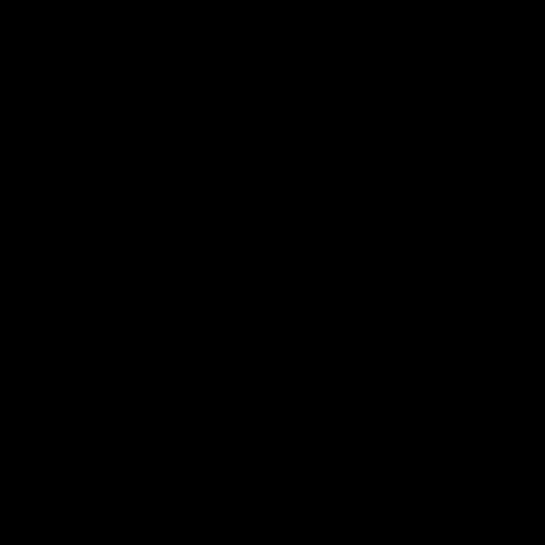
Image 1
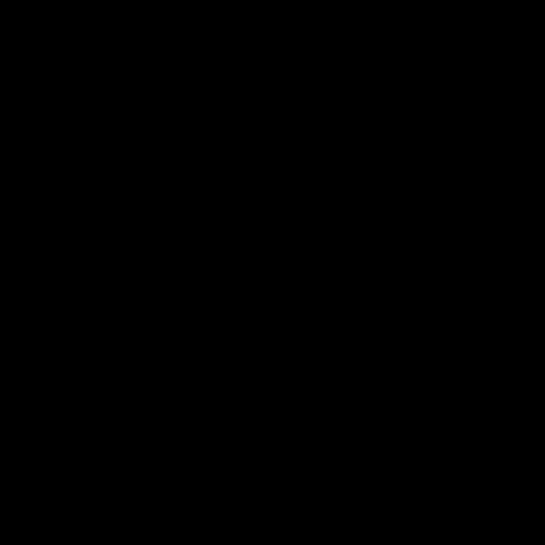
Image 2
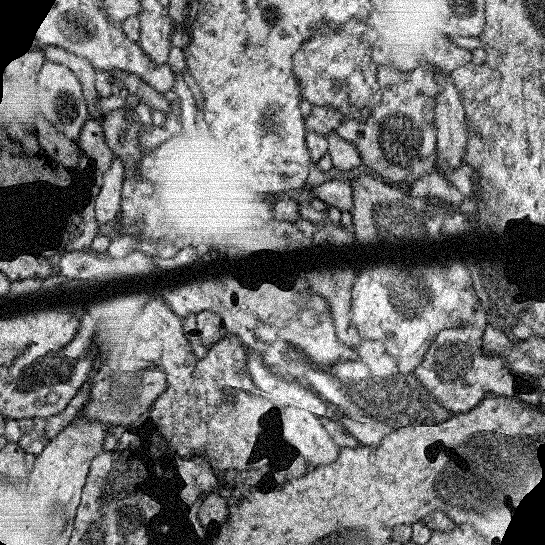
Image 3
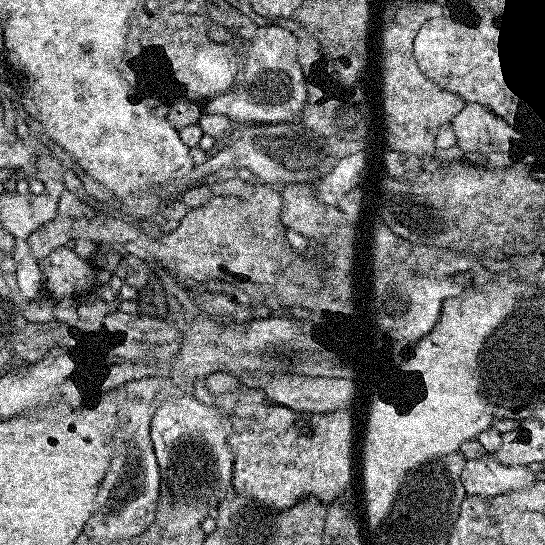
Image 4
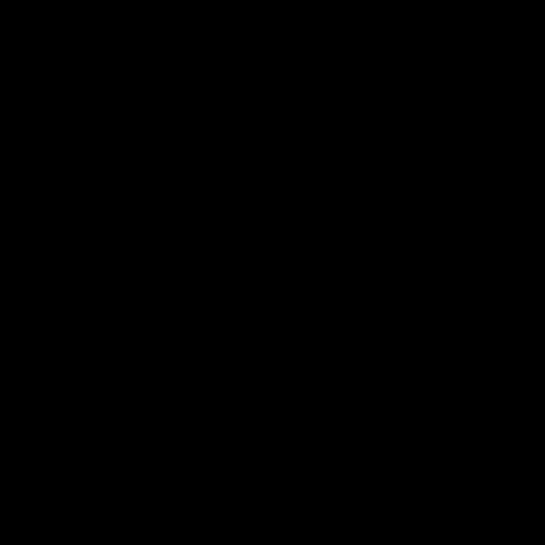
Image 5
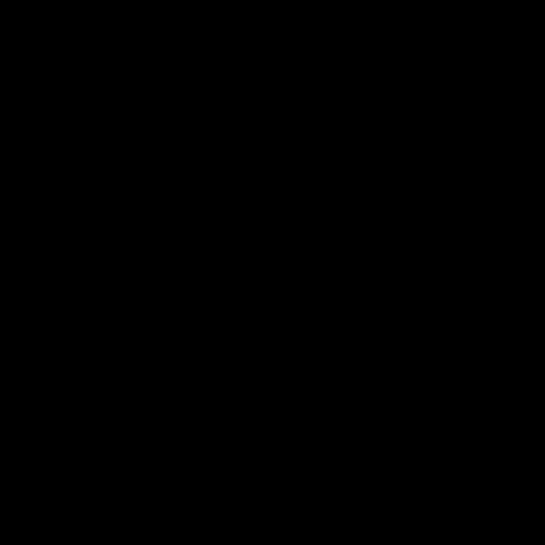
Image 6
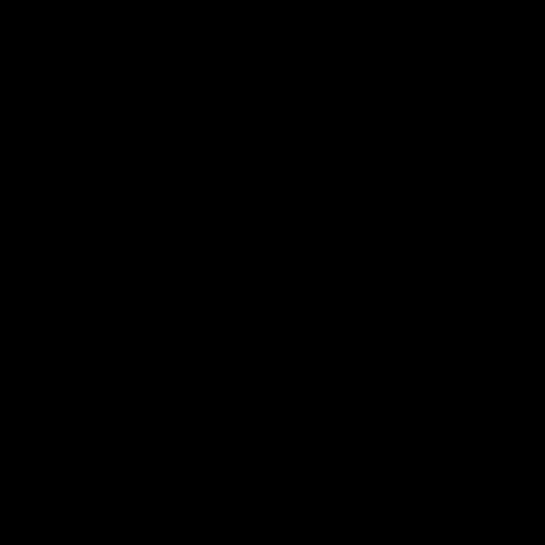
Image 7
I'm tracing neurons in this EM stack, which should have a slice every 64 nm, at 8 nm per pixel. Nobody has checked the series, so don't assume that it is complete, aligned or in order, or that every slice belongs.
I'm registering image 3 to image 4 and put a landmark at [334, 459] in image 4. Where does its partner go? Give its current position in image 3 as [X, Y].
[239, 440]

